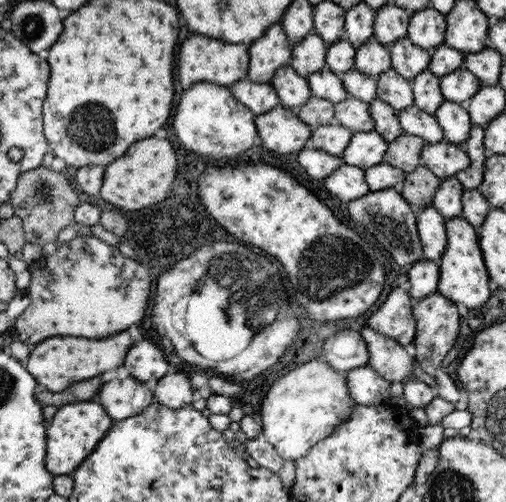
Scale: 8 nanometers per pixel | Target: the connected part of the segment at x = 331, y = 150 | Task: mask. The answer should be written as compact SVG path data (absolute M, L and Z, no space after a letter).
M334 121L329 125L319 125L311 129L308 146L341 158L345 145L349 143L352 132Z

